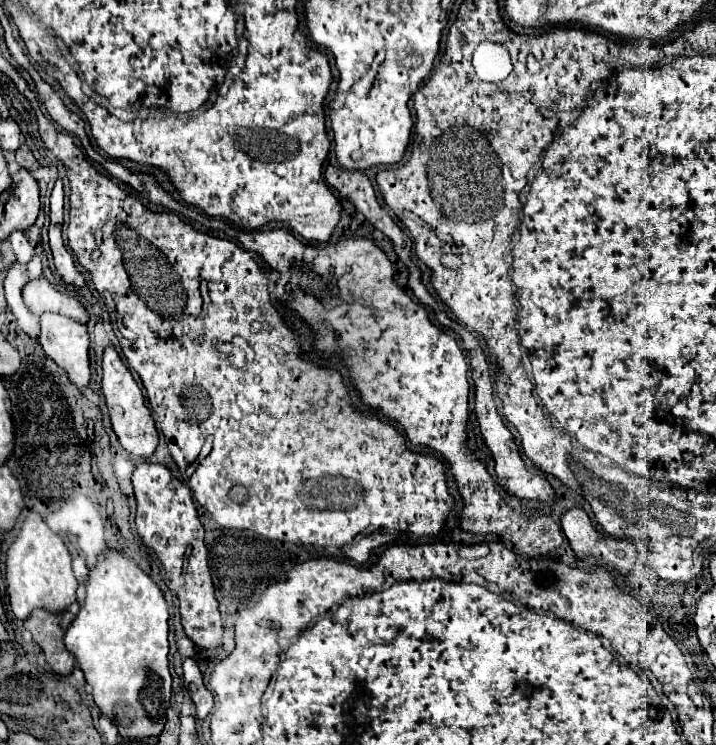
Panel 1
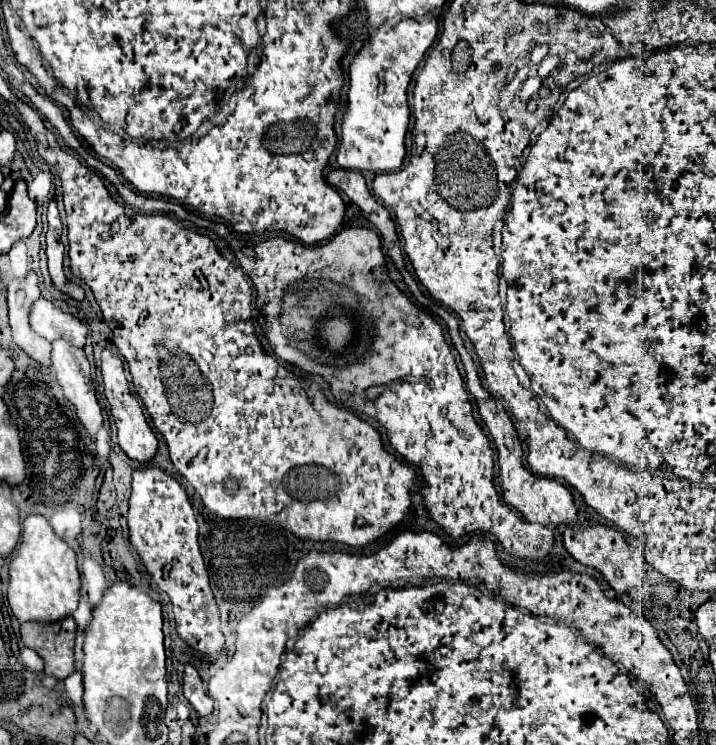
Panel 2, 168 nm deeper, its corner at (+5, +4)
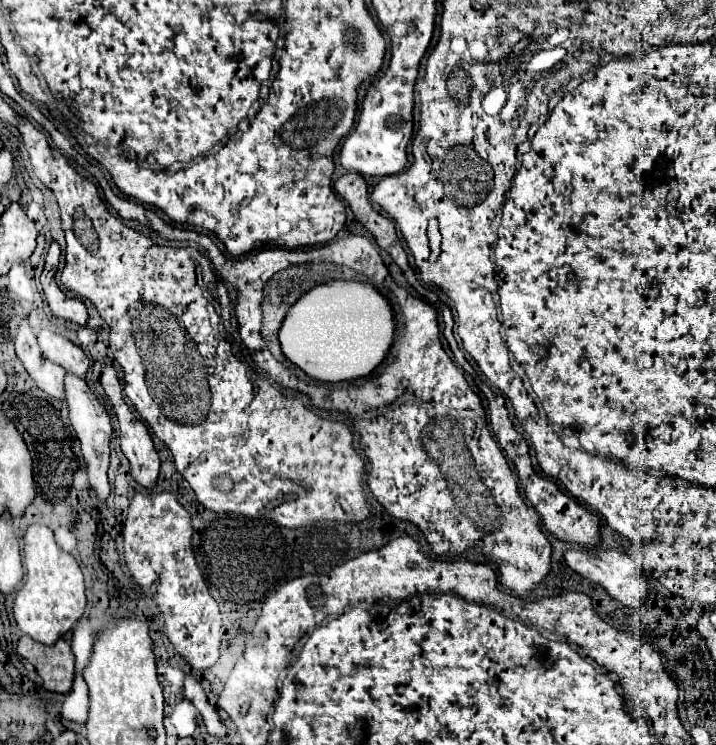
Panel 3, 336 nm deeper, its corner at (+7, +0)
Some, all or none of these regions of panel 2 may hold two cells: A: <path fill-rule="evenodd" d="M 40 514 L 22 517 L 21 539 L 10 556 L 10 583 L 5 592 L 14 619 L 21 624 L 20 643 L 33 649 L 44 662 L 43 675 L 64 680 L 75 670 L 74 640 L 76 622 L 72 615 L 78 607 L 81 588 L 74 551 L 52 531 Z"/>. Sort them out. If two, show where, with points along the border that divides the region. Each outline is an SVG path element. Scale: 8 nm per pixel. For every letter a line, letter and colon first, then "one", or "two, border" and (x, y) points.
A: two, border (71, 615), (69, 614), (58, 620), (43, 621), (30, 619), (20, 623)

